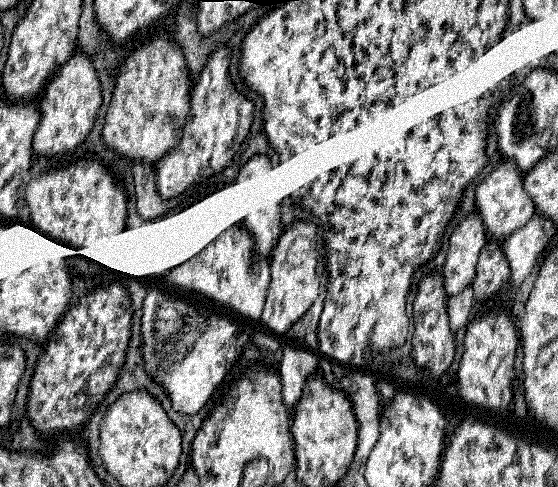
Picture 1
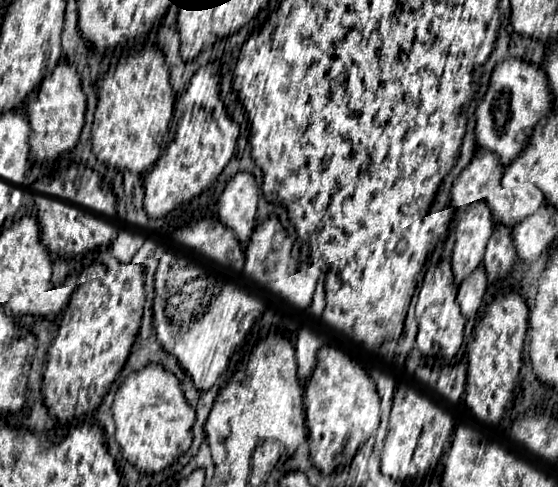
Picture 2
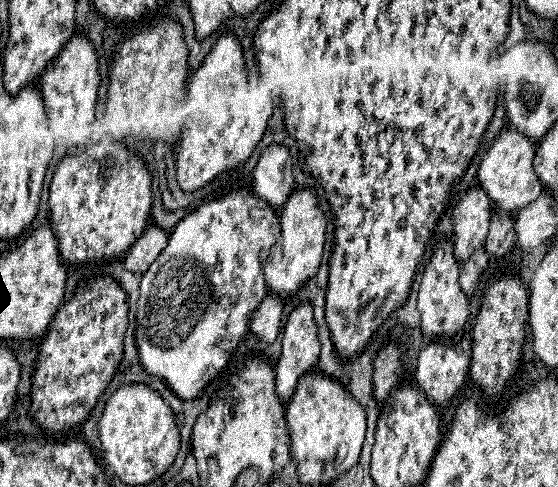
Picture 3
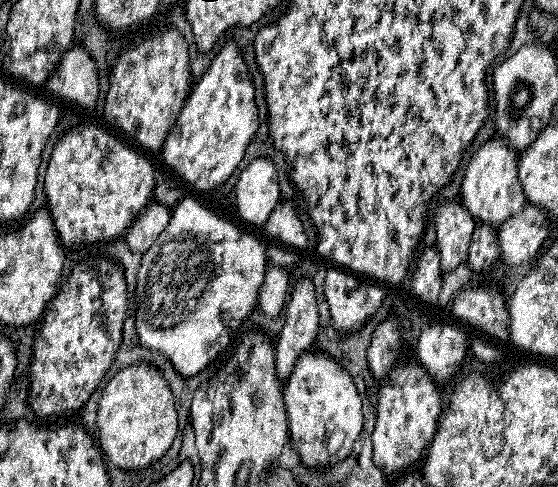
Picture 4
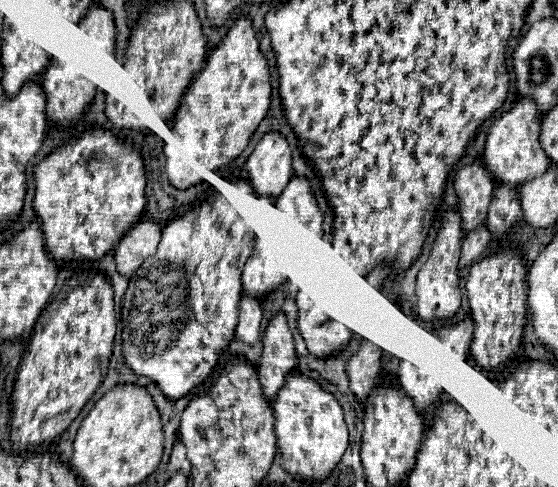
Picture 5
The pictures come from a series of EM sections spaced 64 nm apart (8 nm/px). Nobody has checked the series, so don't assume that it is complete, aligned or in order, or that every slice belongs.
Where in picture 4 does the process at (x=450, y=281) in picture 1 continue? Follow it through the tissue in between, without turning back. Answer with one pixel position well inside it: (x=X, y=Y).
(x=454, y=224)

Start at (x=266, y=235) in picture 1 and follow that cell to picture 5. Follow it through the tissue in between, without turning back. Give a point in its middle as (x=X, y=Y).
(x=269, y=167)

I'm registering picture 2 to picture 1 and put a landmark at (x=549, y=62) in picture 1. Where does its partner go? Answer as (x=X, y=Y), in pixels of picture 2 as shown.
(x=525, y=58)

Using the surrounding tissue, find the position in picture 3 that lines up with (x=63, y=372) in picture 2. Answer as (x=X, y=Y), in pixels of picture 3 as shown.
(x=49, y=391)

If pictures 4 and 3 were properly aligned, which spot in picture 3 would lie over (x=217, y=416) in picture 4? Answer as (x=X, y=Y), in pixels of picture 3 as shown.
(x=218, y=432)

